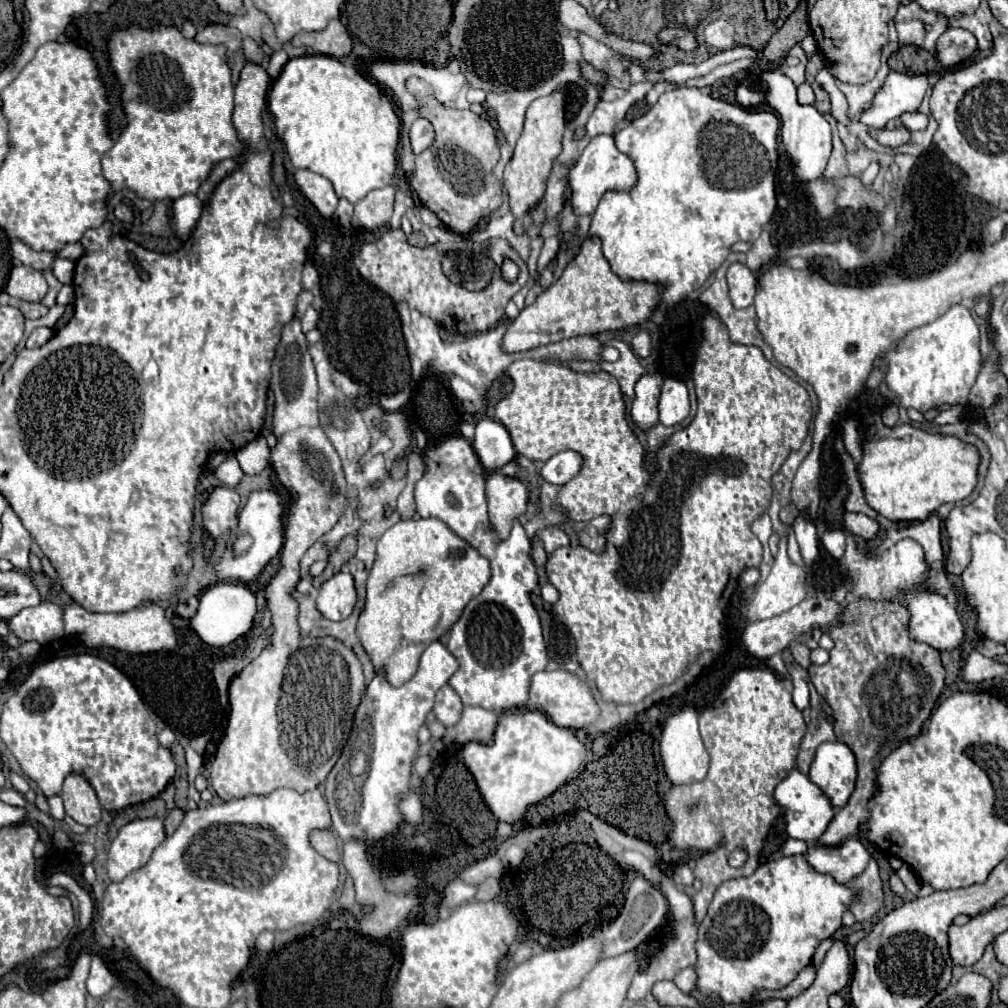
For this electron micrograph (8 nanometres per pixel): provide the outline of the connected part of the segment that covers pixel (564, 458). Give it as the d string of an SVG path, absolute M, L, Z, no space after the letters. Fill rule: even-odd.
M565 450L545 462L545 466L541 468L541 476L551 484L567 484L573 476L581 472L581 466L583 456L579 452Z

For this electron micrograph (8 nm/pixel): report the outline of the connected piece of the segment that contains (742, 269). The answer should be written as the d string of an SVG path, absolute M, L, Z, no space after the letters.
M733 262L727 270L727 282L729 282L729 294L735 308L745 308L753 304L757 276L745 264Z

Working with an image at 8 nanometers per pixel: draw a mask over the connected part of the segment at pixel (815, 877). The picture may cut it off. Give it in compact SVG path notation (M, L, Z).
M803 854L781 856L761 864L751 876L723 882L709 906L707 916L699 926L697 938L697 964L699 974L697 990L703 994L717 992L725 1004L739 1004L755 990L781 990L785 988L807 964L823 938L829 938L841 928L841 916L849 908L853 892L837 884L831 876L815 872Z

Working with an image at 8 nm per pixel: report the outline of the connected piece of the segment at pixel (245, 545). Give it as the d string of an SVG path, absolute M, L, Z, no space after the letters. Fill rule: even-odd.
M241 534L241 536L237 536L237 540L231 544L231 550L241 556L241 554L245 554L245 552L251 548L251 544L253 544L251 536L249 536L249 534Z

